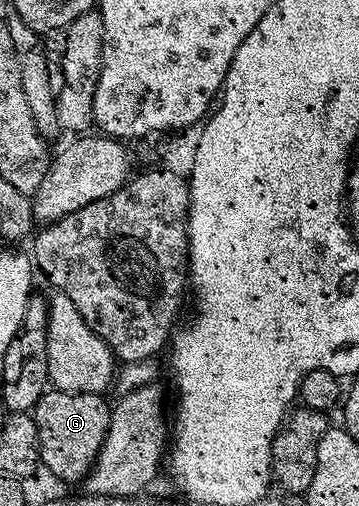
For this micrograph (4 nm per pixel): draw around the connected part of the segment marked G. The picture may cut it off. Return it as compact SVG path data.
M48 390L34 406L33 415L37 426L39 459L59 480L79 480L90 473L101 442L109 430L112 405L103 401L97 392L60 392Z

